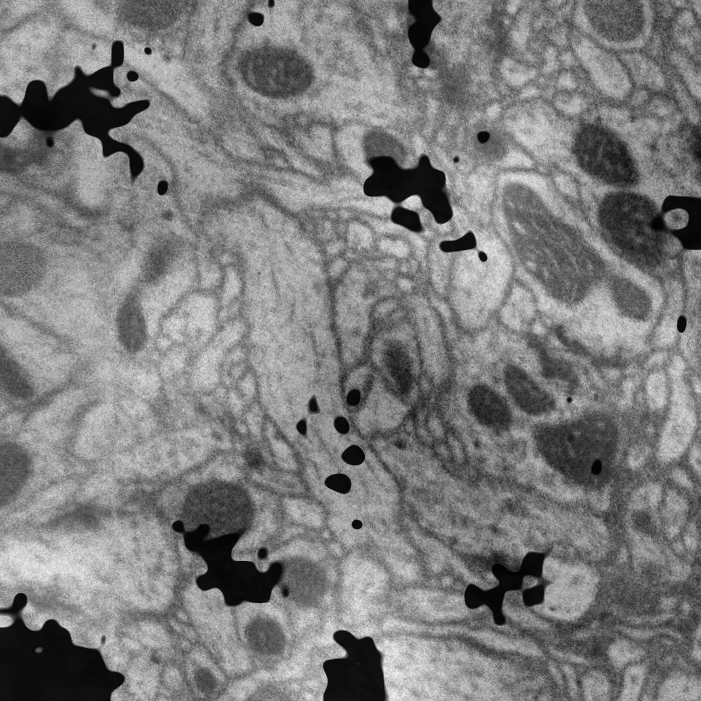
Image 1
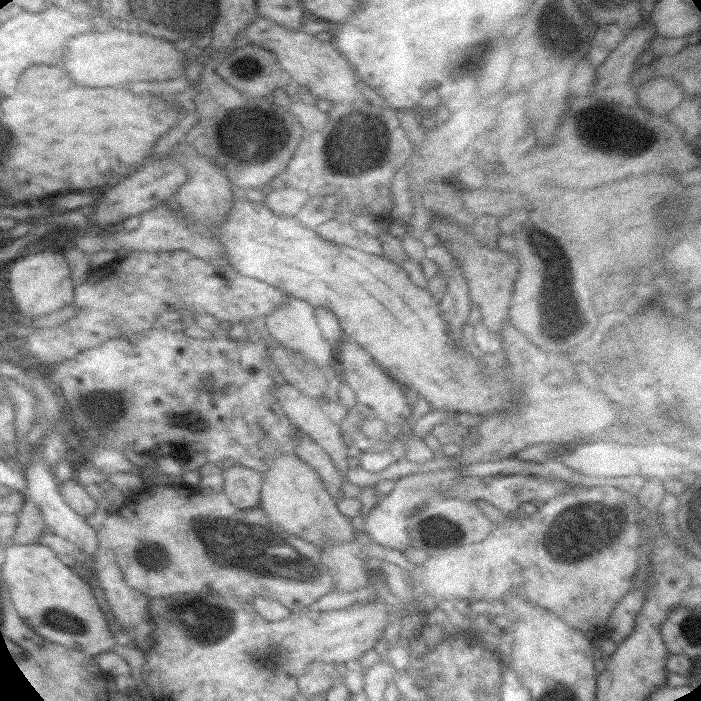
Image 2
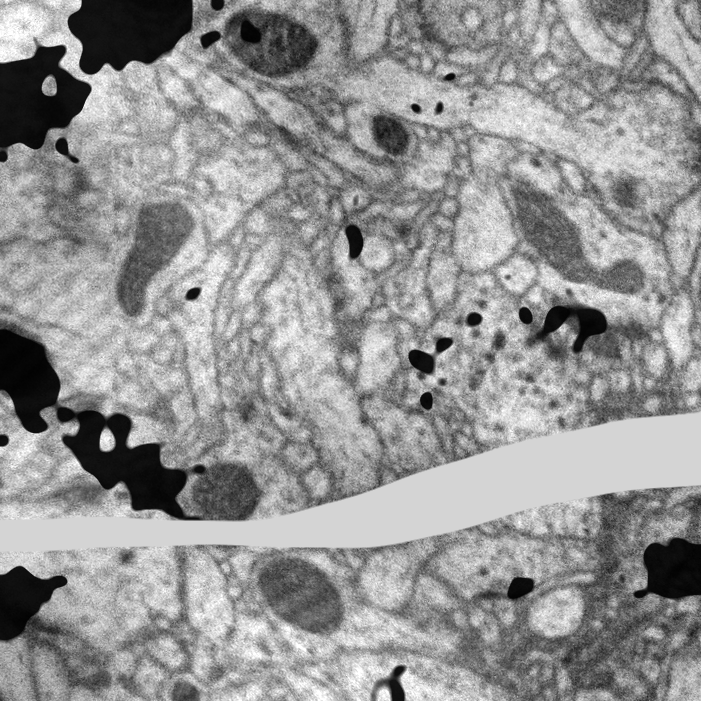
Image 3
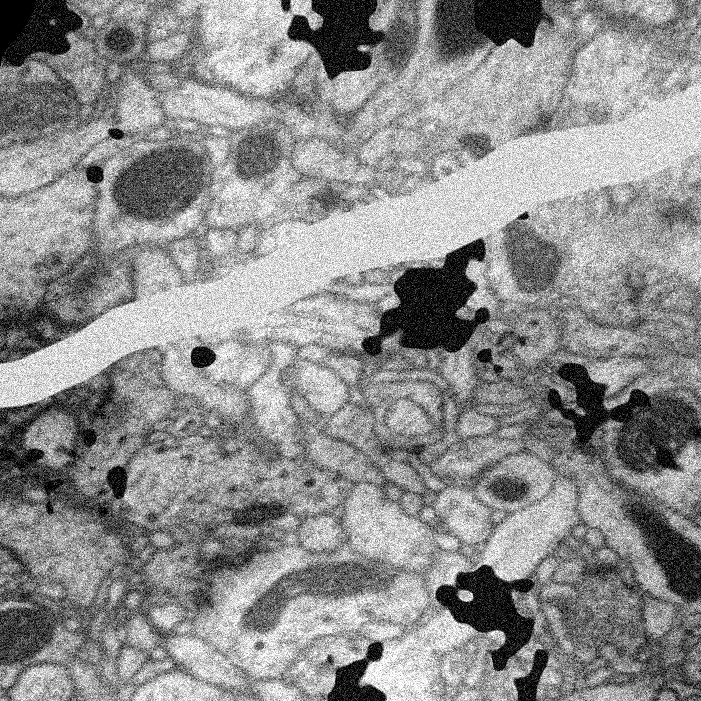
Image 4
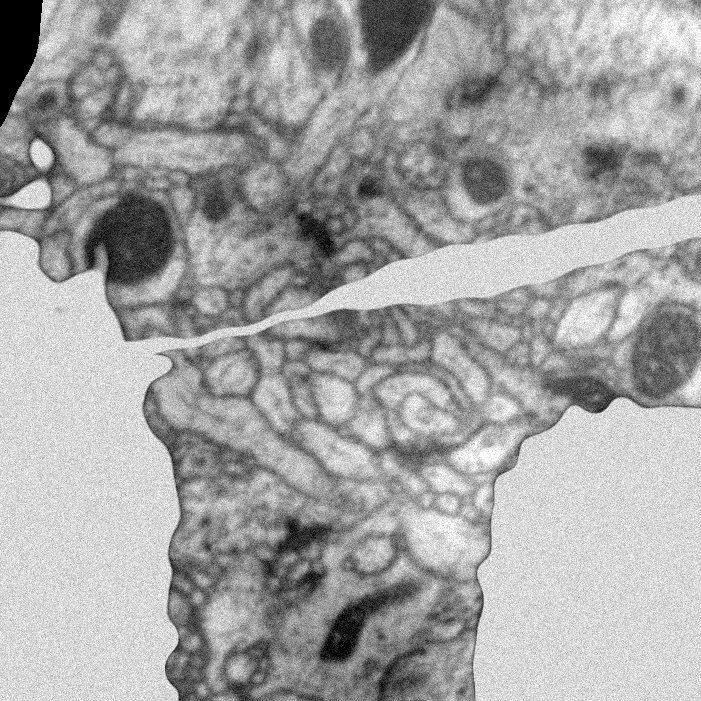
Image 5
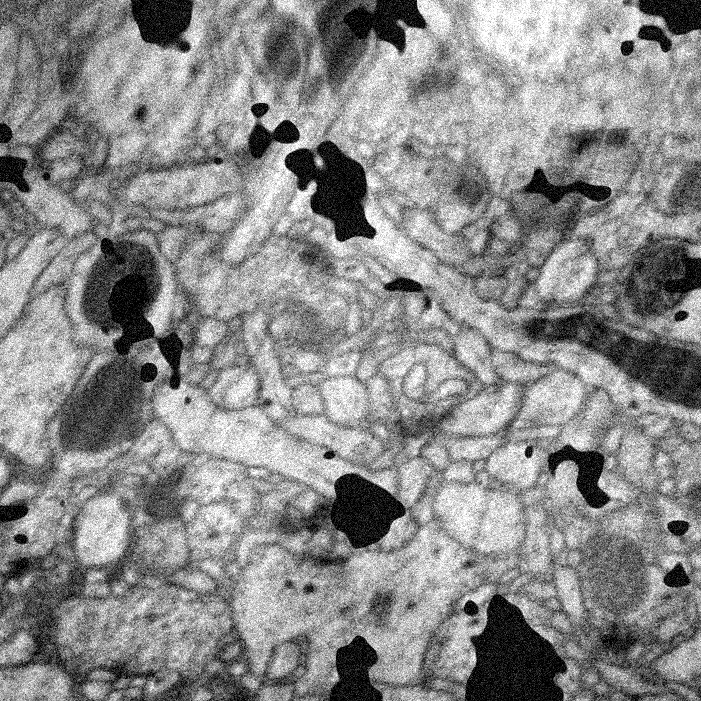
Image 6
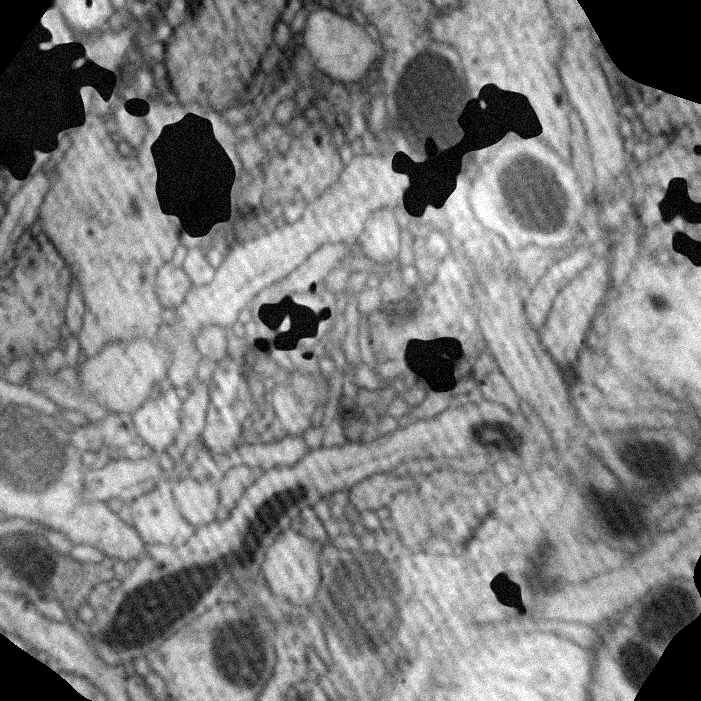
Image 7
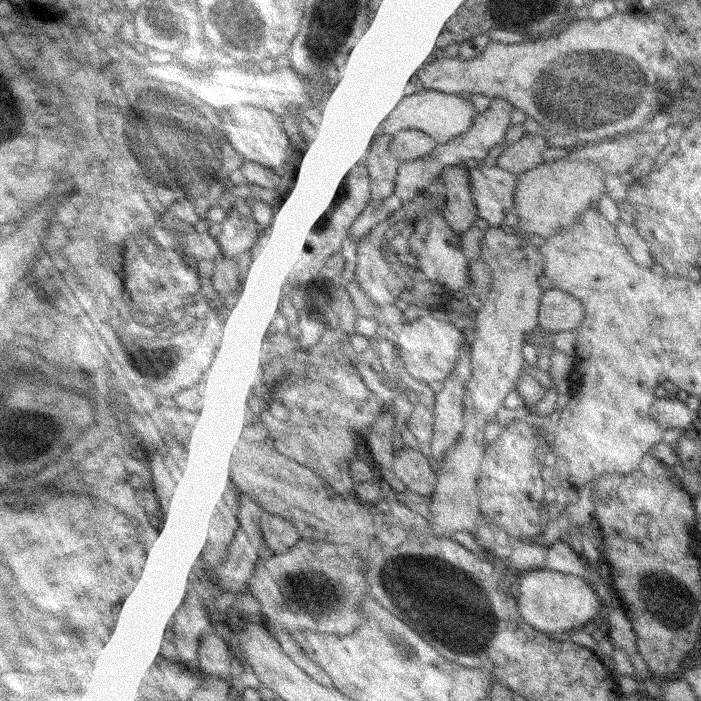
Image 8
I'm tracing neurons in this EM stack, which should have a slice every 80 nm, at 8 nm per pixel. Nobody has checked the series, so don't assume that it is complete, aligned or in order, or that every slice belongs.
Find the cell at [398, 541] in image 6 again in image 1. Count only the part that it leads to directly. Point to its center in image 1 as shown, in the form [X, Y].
[520, 309]

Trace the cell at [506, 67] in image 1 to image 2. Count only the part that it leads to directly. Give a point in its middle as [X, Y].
[375, 678]

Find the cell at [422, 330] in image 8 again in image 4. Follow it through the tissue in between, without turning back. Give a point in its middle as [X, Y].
[326, 395]

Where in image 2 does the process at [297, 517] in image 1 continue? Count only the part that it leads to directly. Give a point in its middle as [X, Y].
[282, 201]

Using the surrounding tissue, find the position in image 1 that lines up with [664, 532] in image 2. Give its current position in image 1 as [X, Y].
[209, 17]

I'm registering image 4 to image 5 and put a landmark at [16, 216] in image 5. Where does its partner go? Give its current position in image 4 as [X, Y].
[59, 139]

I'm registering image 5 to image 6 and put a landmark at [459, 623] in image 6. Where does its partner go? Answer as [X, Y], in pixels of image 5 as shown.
[420, 660]

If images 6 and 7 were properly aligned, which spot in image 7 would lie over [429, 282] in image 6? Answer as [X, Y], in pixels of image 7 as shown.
[365, 454]

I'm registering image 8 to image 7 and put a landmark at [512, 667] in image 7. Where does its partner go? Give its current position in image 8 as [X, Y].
[15, 179]

